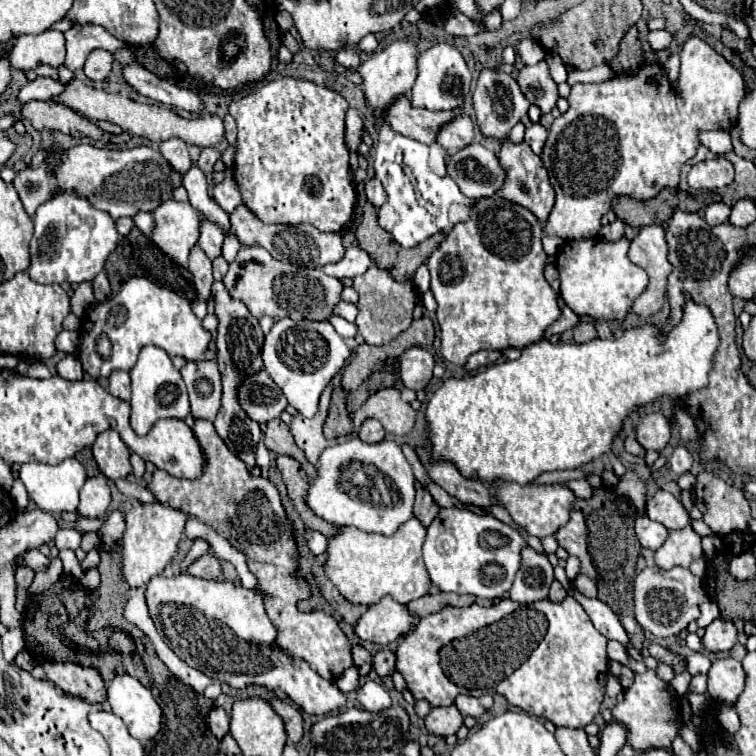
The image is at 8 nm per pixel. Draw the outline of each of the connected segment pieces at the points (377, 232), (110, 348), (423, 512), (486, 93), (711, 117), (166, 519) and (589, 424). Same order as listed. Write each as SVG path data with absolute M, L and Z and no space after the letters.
M366 202L364 214L362 214L362 222L360 222L358 230L356 230L356 240L358 240L358 246L360 246L362 250L366 250L368 254L372 254L372 260L374 260L374 264L376 264L378 268L388 270L396 282L406 282L406 280L412 280L412 278L414 278L416 268L418 268L418 266L434 252L434 248L444 240L444 234L434 234L432 238L424 240L420 246L414 246L414 248L406 250L406 248L398 246L398 244L390 238L390 234L378 226L378 222L376 222L376 208L374 208L370 202Z
M130 278L116 296L96 304L84 316L80 334L82 346L78 358L84 372L92 378L108 378L112 370L130 370L136 364L138 352L148 344L162 348L170 358L182 356L198 362L204 360L208 344L212 342L212 334L196 318L186 298L146 278Z
M420 482L414 484L416 486L416 500L414 500L414 516L424 524L428 526L436 514L438 514L438 504L434 502L434 498L422 488Z
M482 70L480 72L478 86L474 90L474 110L476 110L478 128L486 138L492 138L498 142L506 140L512 126L518 124L526 116L528 108L530 108L530 102L524 98L524 94L518 88L518 82L512 76L500 74L494 70Z
M690 36L682 46L680 76L676 82L668 80L658 62L646 62L638 66L638 70L612 76L606 82L572 86L568 96L570 108L552 122L542 150L542 162L556 190L554 210L544 224L546 234L562 240L594 238L600 230L600 218L610 210L614 198L630 196L634 200L650 200L662 188L678 188L680 168L700 148L698 134L708 130L732 130L744 94L742 74L698 36Z
M162 502L138 504L126 514L126 532L122 538L122 572L132 588L144 586L152 576L160 574L164 566L176 556L176 546L184 534L186 520L188 514Z
M686 302L684 306L684 316L682 322L666 336L664 344L660 338L660 330L654 326L642 326L642 328L634 328L622 334L622 338L614 338L614 340L600 340L594 338L592 342L586 344L552 344L548 340L538 340L526 348L522 348L522 356L518 360L504 360L498 362L494 366L488 366L480 372L476 372L474 376L464 376L464 378L448 378L436 392L434 396L428 400L426 404L426 434L428 434L428 442L430 442L430 456L432 460L444 460L454 464L460 474L464 474L464 478L478 478L486 484L494 484L496 480L502 482L516 482L516 484L528 484L534 478L538 478L544 472L554 472L554 470L570 470L570 468L580 468L586 462L592 462L594 458L602 456L604 452L610 450L612 440L616 438L616 432L620 432L620 422L624 420L624 416L642 404L650 404L654 398L658 396L672 396L672 398L682 398L692 390L704 388L708 384L708 372L712 368L712 356L716 352L718 346L718 328L714 324L714 318L710 314L710 310L702 304L696 302Z

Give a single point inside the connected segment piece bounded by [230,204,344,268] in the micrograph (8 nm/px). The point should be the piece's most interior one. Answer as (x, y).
(305, 245)

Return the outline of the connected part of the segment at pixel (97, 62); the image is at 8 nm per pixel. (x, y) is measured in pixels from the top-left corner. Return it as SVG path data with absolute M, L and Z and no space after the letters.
M90 54L86 64L84 64L84 72L90 80L98 82L104 80L112 68L112 54Z

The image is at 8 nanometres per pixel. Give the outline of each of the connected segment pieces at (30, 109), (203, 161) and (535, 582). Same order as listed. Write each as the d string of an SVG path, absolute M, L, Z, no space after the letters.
M26 102L22 106L22 118L26 118L36 130L60 130L72 136L86 136L92 140L106 142L106 132L92 124L90 120L78 116L74 110L58 104L58 102Z
M204 148L200 154L200 160L198 160L198 166L208 174L208 172L212 172L216 160L220 160L220 158L222 158L222 154L216 148Z
M524 546L522 562L516 572L516 578L510 588L510 598L518 604L534 604L548 596L550 584L554 582L552 564L544 552L536 552L530 546Z

